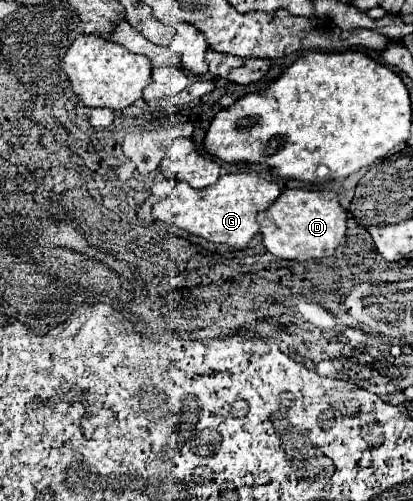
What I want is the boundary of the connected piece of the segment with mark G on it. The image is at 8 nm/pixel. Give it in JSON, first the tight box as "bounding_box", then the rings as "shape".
{"bounding_box":[152,173,278,249],"shape":[[[230,173],[206,189],[192,189],[188,183],[178,181],[166,199],[154,203],[152,215],[210,243],[224,243],[234,249],[244,249],[260,231],[256,215],[268,209],[278,195],[278,185],[262,179],[258,173]]]}

